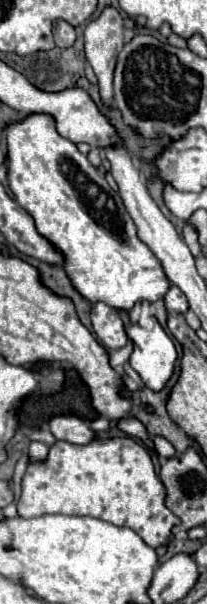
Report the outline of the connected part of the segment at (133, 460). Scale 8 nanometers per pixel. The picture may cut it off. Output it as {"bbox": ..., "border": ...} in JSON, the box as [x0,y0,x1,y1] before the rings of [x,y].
{"bbox":[18,438,178,546],"border":[[[94,438],[88,444],[76,446],[66,442],[54,442],[46,460],[30,462],[22,478],[22,492],[18,498],[18,514],[22,518],[34,518],[42,514],[66,514],[66,516],[92,516],[106,520],[114,526],[132,528],[148,546],[168,546],[172,528],[178,524],[166,506],[166,488],[158,478],[152,458],[144,446],[132,438]]]}

